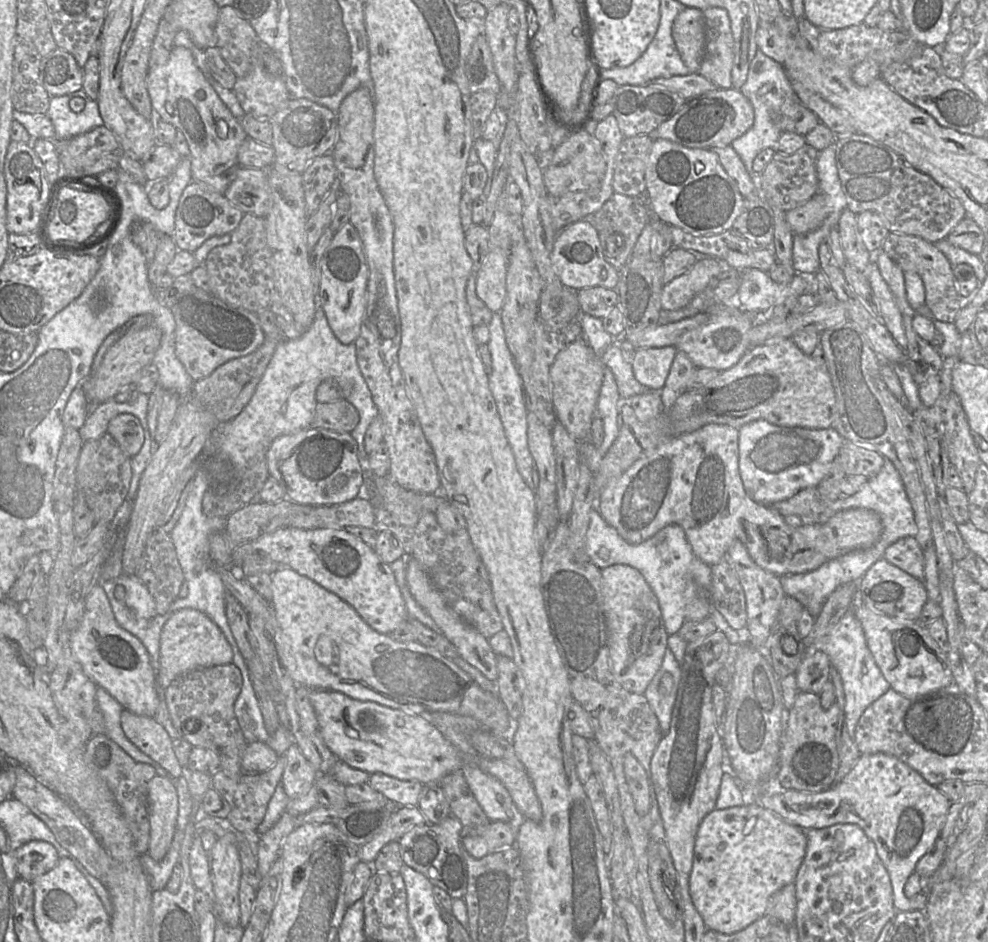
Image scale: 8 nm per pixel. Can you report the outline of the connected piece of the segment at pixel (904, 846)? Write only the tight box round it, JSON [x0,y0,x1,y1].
[755,753,951,911]

